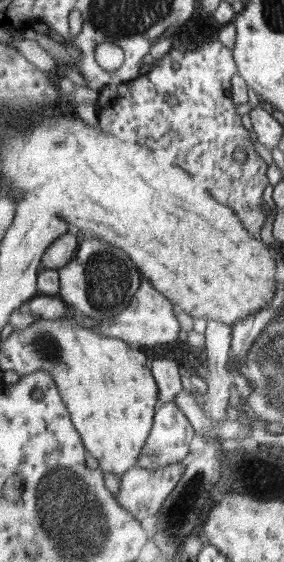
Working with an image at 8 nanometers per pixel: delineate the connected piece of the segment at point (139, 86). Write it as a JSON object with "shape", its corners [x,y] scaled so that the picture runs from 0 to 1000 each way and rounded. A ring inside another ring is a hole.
{"shape":[[[739,71],[725,82],[704,82],[676,93],[613,89],[613,96],[585,94],[535,114],[535,125],[521,132],[415,151],[363,153],[345,160],[335,192],[349,224],[366,235],[401,235],[401,210],[437,210],[437,217],[465,221],[465,249],[507,256],[514,263],[528,260],[528,267],[542,270],[592,267],[592,278],[627,278],[606,285],[620,285],[634,299],[683,313],[690,327],[715,329],[771,363],[817,372],[873,415],[908,422],[937,395],[919,365],[930,361],[930,335],[944,329],[944,294],[894,265],[880,233],[852,222],[852,210],[835,205],[813,167],[813,141],[824,132],[838,132],[838,121],[817,89],[778,75]],[[592,167],[620,171],[623,187],[592,183]],[[831,263],[852,263],[866,272],[870,279],[856,288],[824,283],[820,270]]]}

